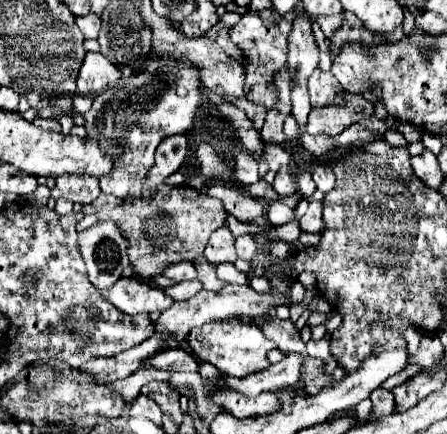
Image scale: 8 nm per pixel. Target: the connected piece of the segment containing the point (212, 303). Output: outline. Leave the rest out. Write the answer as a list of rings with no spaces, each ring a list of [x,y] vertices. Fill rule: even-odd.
[[[224,285],[218,293],[212,291],[200,291],[194,295],[194,299],[188,299],[186,303],[174,303],[170,311],[164,311],[160,319],[154,323],[156,331],[178,331],[178,341],[184,341],[186,335],[190,333],[192,327],[200,327],[208,321],[220,321],[228,319],[230,315],[262,315],[268,311],[268,307],[278,307],[278,305],[290,305],[290,299],[280,293],[256,293],[248,285]]]

